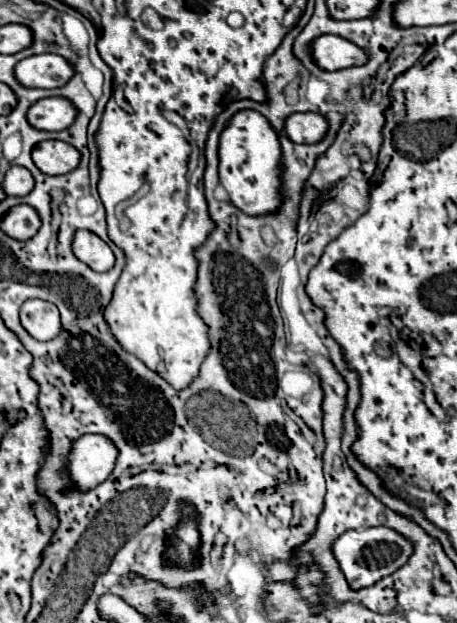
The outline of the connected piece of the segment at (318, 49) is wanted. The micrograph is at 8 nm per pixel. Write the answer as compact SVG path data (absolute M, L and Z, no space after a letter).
M323 34L315 38L311 42L311 58L321 70L329 72L367 62L367 54L359 46L353 46L353 42L335 34Z

